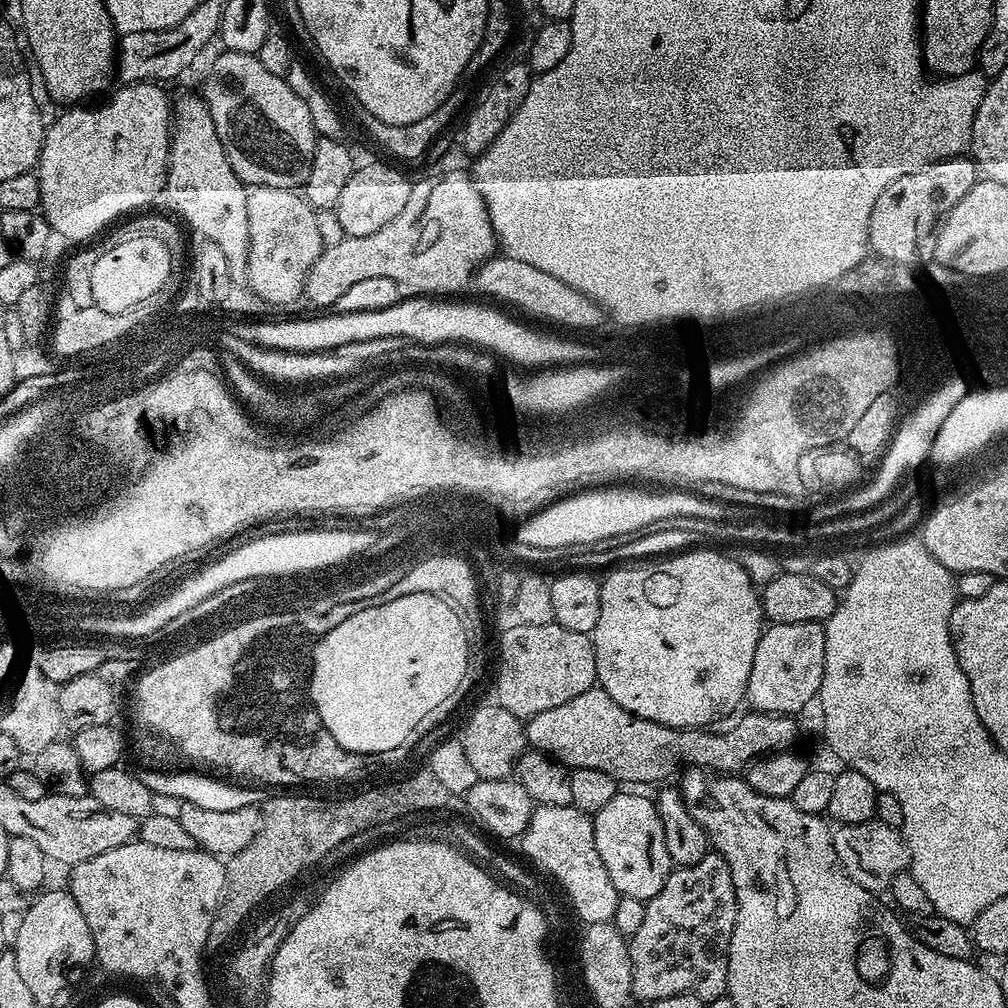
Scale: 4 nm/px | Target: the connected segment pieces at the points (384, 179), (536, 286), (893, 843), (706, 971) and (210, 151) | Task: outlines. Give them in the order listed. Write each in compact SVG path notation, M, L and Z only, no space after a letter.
M364 164L361 168L359 165L353 171L350 182L346 182L334 209L334 215L344 236L374 234L374 230L390 226L390 222L394 222L394 218L402 214L410 198L413 181L407 180L398 169L391 168L396 166L388 164Z
M503 254L493 255L476 269L474 288L493 296L501 305L513 304L540 320L549 320L552 324L565 324L568 328L596 328L600 324L602 309L588 296L578 290L566 286L554 274L546 274L546 270L537 270L526 262L518 262Z
M875 818L861 824L841 824L832 833L836 862L858 886L868 892L880 894L891 889L894 878L909 867L908 843L904 841L901 829L886 826Z
M712 850L708 855L702 858L702 862L694 862L694 866L686 866L685 868L676 866L666 878L666 882L662 886L662 890L658 890L658 894L654 894L654 898L646 903L646 918L642 921L642 927L638 929L638 934L630 937L628 945L628 953L630 954L630 962L632 963L632 994L637 1001L657 1000L658 998L670 998L674 994L698 994L698 998L702 1001L717 1000L719 996L725 995L728 991L728 947L730 946L730 934L734 930L734 922L736 921L736 887L732 881L732 868L720 853Z
M203 95L175 97L174 127L172 141L168 147L168 179L164 192L173 208L201 239L215 242L222 248L226 262L229 263L232 278L245 279L249 260L249 219L246 209L249 191L244 181L238 178L238 174L234 174L226 158L224 147L218 138L218 130L214 130L214 118L210 118L210 110L206 106Z

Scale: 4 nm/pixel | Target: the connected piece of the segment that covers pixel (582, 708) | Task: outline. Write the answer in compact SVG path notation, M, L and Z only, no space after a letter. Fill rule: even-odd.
M593 686L586 690L586 694L578 694L578 698L570 698L570 702L554 706L554 710L542 710L542 714L527 717L526 740L535 751L547 752L569 770L602 770L602 774L610 774L610 778L624 786L659 785L664 782L659 780L675 777L685 766L736 774L765 754L793 747L797 722L793 717L755 710L749 713L749 716L741 718L737 728L729 732L699 728L677 730L622 710L622 706L618 706L604 688Z

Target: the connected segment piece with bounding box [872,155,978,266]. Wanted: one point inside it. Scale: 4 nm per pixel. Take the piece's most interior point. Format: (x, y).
(908, 215)

